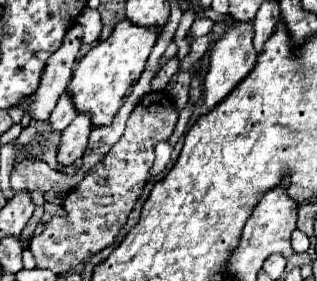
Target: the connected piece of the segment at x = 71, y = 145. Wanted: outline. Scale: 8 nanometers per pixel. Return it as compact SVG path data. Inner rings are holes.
M79 114L61 134L61 142L57 148L57 170L61 172L65 166L73 164L83 156L87 148L87 140L91 134L91 122L87 114Z

